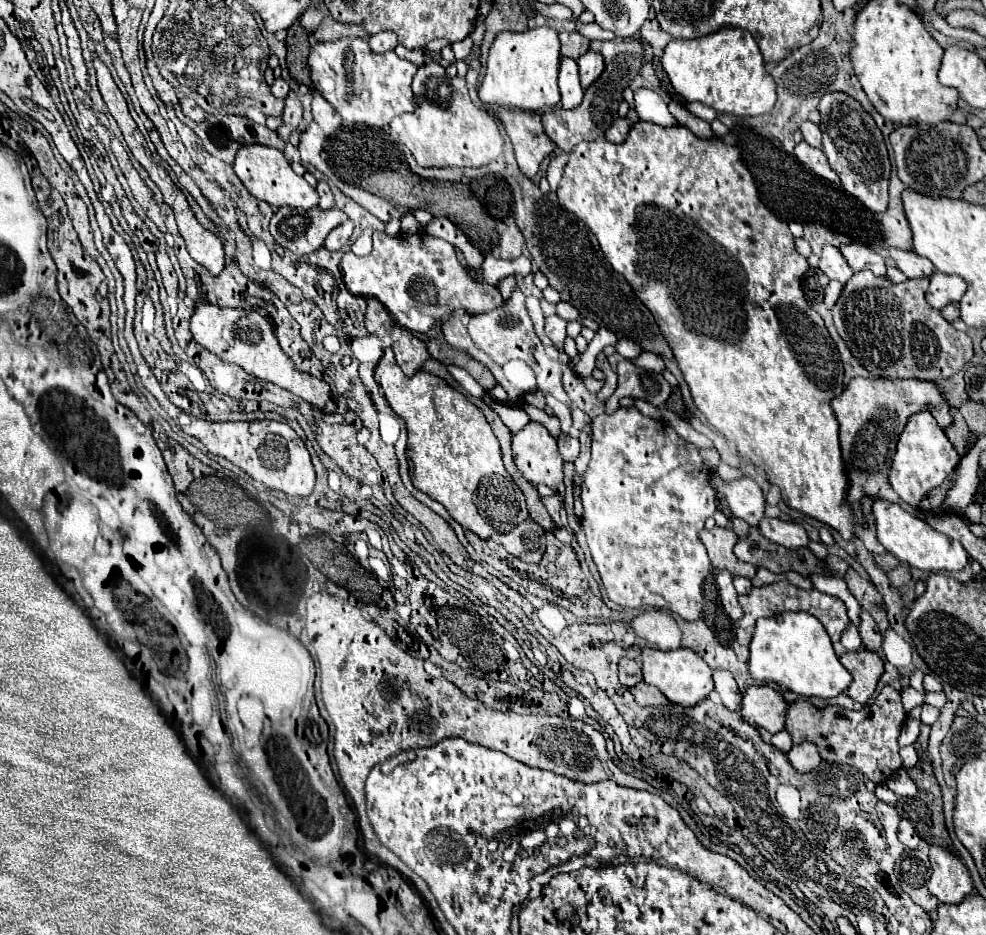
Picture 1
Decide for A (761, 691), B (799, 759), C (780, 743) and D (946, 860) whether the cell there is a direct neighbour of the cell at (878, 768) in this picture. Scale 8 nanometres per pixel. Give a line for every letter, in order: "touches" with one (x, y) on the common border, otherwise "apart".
A: touches (785, 717)
B: touches (811, 742)
C: touches (790, 735)
D: apart

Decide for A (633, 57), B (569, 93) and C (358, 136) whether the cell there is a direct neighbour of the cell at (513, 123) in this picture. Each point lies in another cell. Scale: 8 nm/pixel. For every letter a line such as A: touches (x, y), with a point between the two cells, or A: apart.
A: touches (547, 134)
B: apart
C: apart

